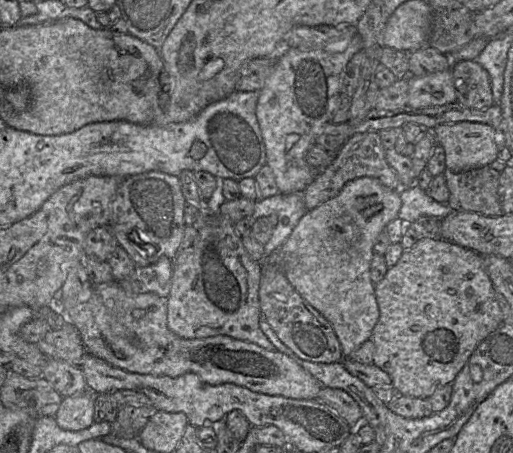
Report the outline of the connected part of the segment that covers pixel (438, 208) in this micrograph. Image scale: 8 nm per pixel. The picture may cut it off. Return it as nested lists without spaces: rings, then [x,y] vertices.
[[[417,184],[399,190],[401,208],[398,213],[406,225],[413,225],[419,218],[426,216],[446,217],[453,210],[448,203],[439,203],[431,198]]]

